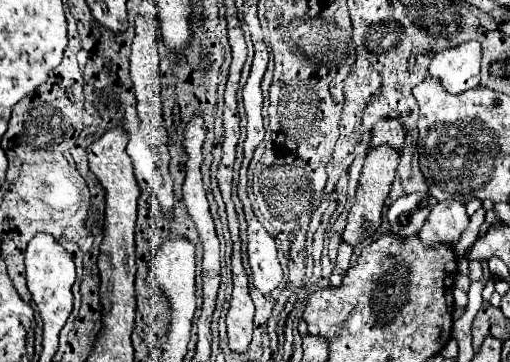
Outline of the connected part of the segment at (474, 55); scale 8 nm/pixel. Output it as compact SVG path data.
M468 41L458 47L438 51L428 73L438 77L446 91L464 93L480 85L480 63L482 45L478 41Z

